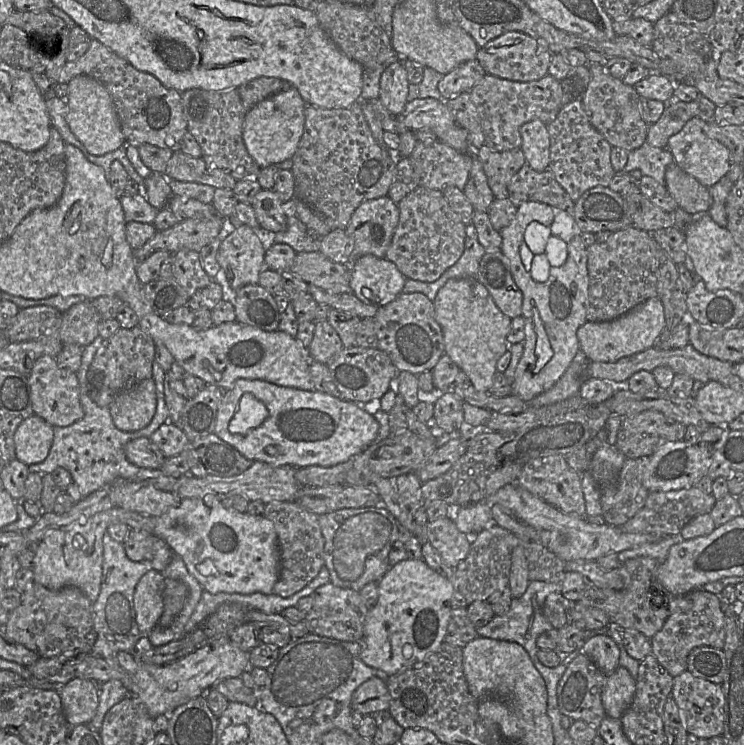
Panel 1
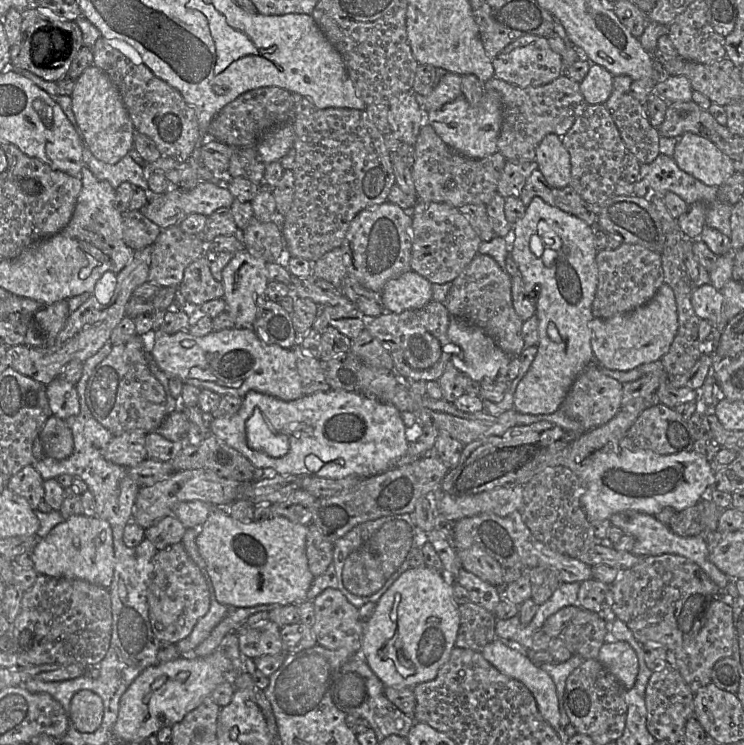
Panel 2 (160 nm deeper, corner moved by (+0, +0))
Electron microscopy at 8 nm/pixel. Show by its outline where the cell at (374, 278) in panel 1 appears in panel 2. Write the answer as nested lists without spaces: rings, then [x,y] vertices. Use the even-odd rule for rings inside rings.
[[[413,271],[389,280],[380,294],[386,312],[392,313],[420,309],[433,301],[432,284]]]

